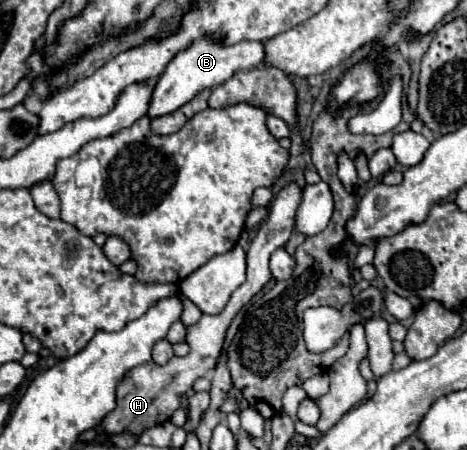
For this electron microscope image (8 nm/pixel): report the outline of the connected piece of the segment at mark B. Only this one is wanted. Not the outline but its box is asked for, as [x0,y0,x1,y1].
[146,38,264,118]

